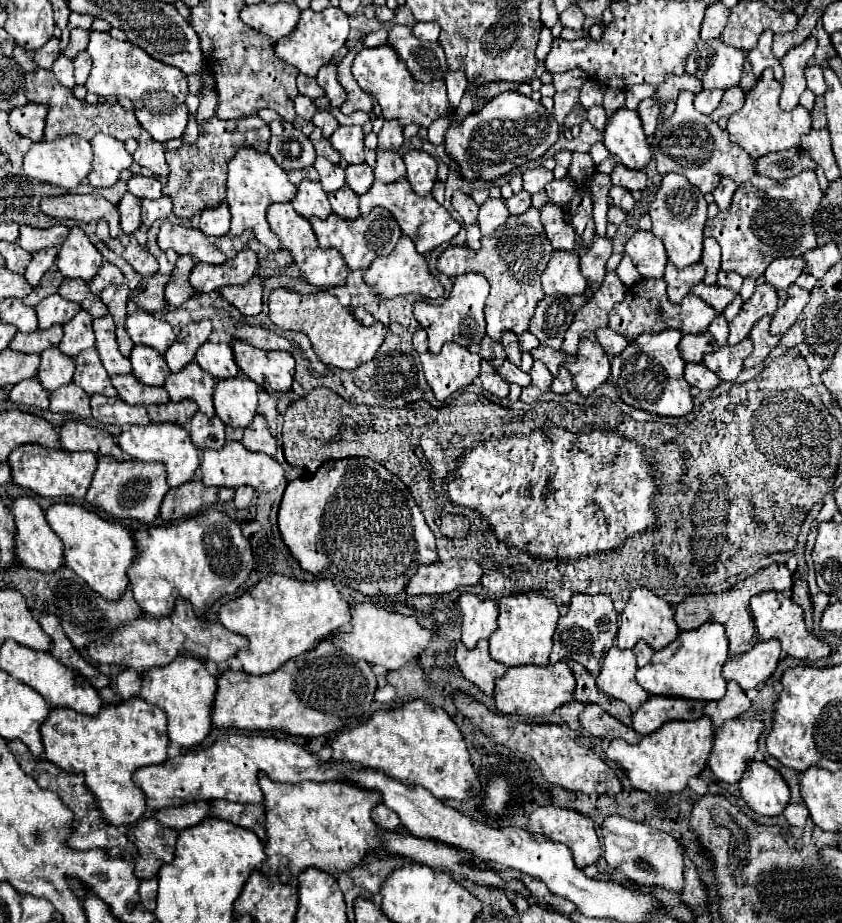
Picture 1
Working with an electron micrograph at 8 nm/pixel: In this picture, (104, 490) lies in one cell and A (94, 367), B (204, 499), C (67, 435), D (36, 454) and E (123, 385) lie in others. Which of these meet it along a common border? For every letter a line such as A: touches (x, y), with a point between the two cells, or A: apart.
A: apart
B: touches (162, 501)
C: touches (113, 457)
D: touches (92, 477)
E: apart

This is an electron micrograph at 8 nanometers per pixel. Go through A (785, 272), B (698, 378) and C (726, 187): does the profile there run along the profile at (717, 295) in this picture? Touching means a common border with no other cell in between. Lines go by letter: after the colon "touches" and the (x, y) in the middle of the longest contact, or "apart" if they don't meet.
A: apart
B: apart
C: apart

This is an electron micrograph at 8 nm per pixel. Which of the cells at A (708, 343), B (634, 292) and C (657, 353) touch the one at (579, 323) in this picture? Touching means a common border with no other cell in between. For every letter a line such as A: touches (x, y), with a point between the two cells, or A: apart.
A: apart
B: touches (614, 305)
C: apart

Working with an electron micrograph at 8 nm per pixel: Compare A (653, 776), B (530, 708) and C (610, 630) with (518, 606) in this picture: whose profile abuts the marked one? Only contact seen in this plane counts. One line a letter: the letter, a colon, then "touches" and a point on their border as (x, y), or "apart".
A: apart
B: touches (528, 664)
C: touches (551, 639)

